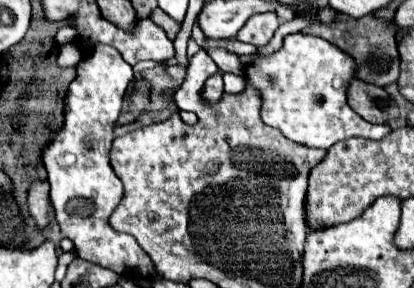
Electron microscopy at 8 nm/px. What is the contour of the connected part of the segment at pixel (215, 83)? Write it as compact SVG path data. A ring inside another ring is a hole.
M215 73L211 75L207 81L205 81L205 87L203 87L203 99L209 101L209 103L215 103L217 99L221 99L223 95L223 75L221 73Z

